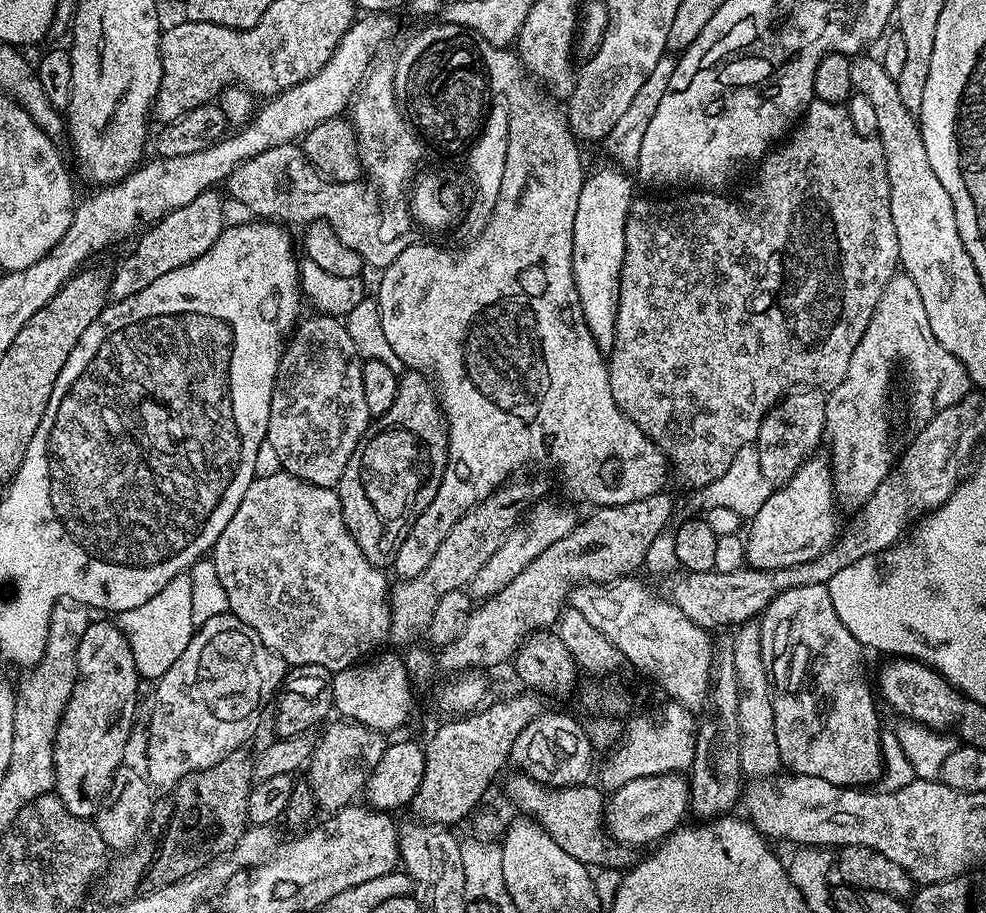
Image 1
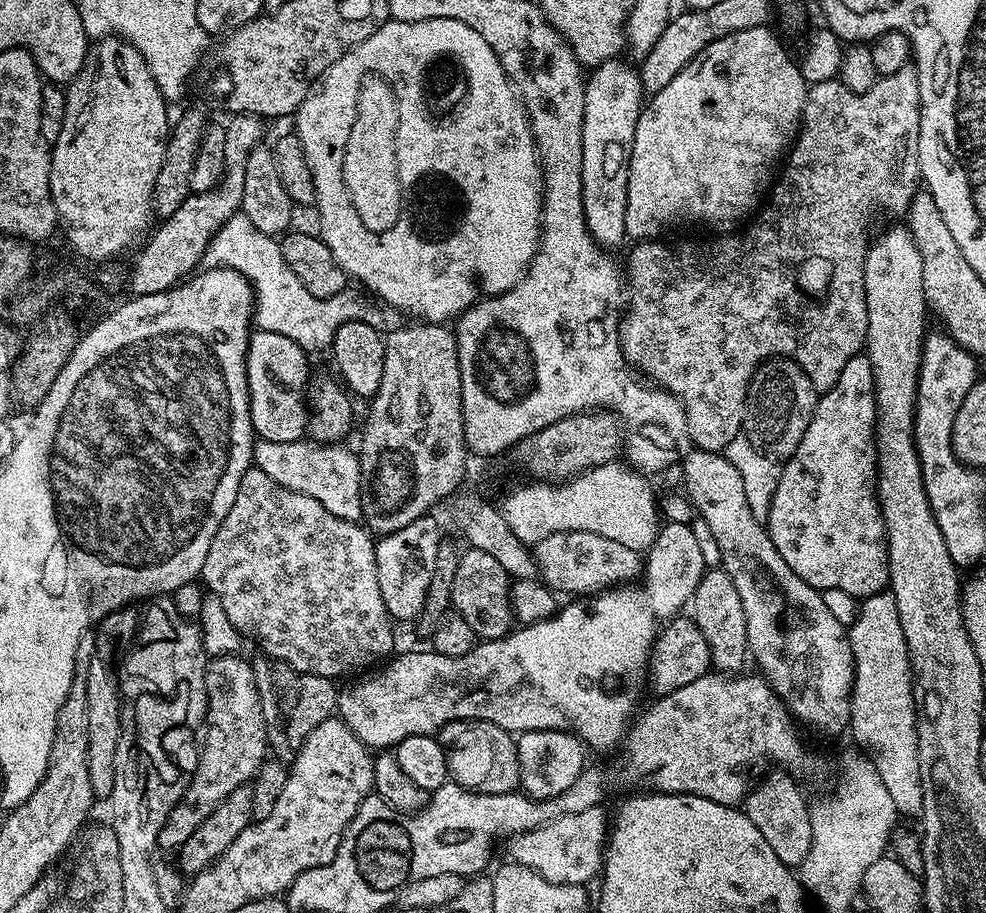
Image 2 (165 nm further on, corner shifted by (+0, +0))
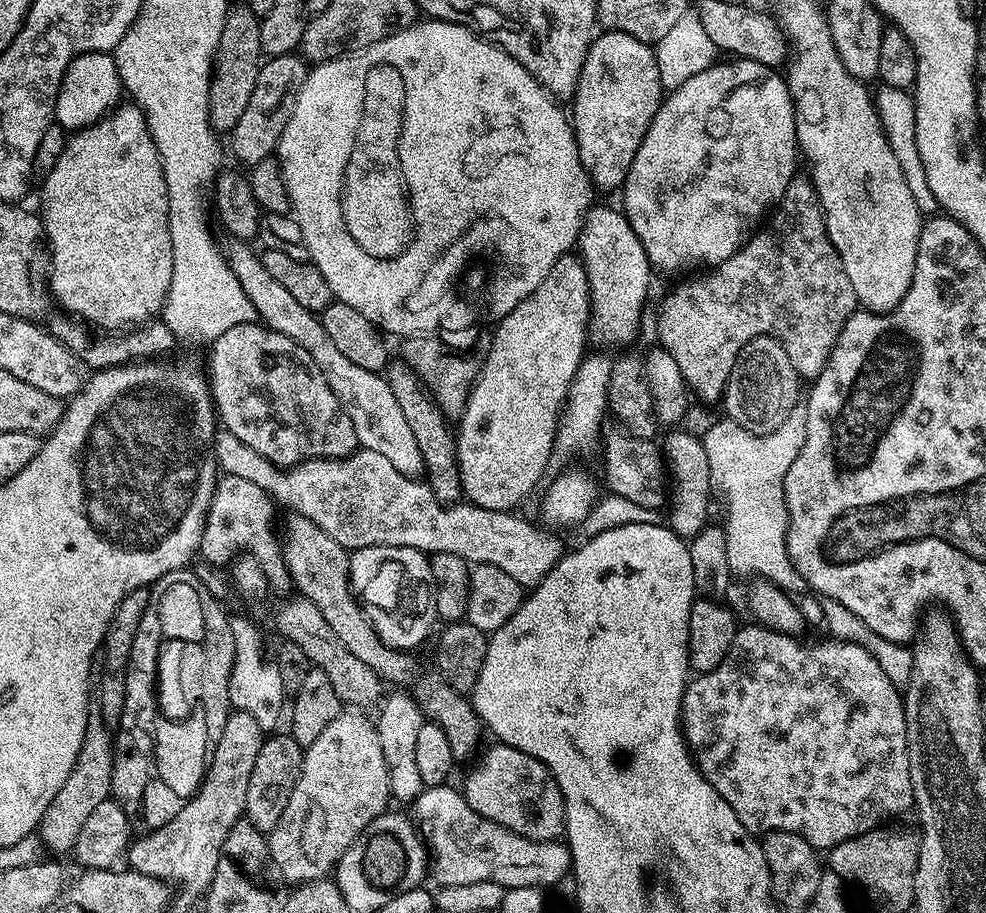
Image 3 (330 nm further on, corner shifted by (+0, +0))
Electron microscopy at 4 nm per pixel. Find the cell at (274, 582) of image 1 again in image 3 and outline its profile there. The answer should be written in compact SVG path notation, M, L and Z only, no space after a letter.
M221 475L212 492L208 517L202 530L199 555L213 566L228 566L237 555L248 552L261 564L273 589L289 587L287 566L281 556L281 545L272 537L272 508L270 496L262 487L229 475Z

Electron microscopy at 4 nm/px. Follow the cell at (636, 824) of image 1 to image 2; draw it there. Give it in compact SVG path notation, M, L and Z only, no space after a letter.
M603 807L582 810L578 814L566 814L538 826L507 841L507 859L526 866L551 884L587 885L588 880L601 875L604 853L610 835L610 816Z

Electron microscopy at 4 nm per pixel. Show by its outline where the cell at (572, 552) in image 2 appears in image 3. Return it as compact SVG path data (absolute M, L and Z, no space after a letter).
M220 428L212 439L212 455L217 467L225 475L245 478L254 483L254 486L262 487L277 505L280 503L290 508L288 510L291 513L312 520L347 550L370 546L406 546L425 554L449 552L458 554L458 558L467 560L472 566L498 566L498 570L506 570L506 574L510 574L514 582L525 586L539 584L541 578L560 561L566 551L565 545L560 545L560 540L556 537L559 535L549 534L543 527L535 528L530 521L516 516L520 514L486 510L471 502L446 506L423 479L402 474L389 460L382 458L382 454L374 454L374 450L360 448L346 457L316 457L289 468L281 468L239 441L230 431Z

